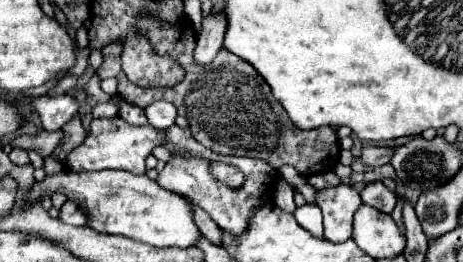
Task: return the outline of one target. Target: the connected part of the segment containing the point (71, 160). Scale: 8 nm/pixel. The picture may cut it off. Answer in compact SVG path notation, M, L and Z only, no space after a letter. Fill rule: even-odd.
M123 118L113 120L93 120L91 134L85 138L81 146L77 146L69 156L65 166L73 172L83 170L125 170L131 174L145 174L145 158L153 152L153 148L165 144L165 130L153 128L151 124L135 126L125 122Z

